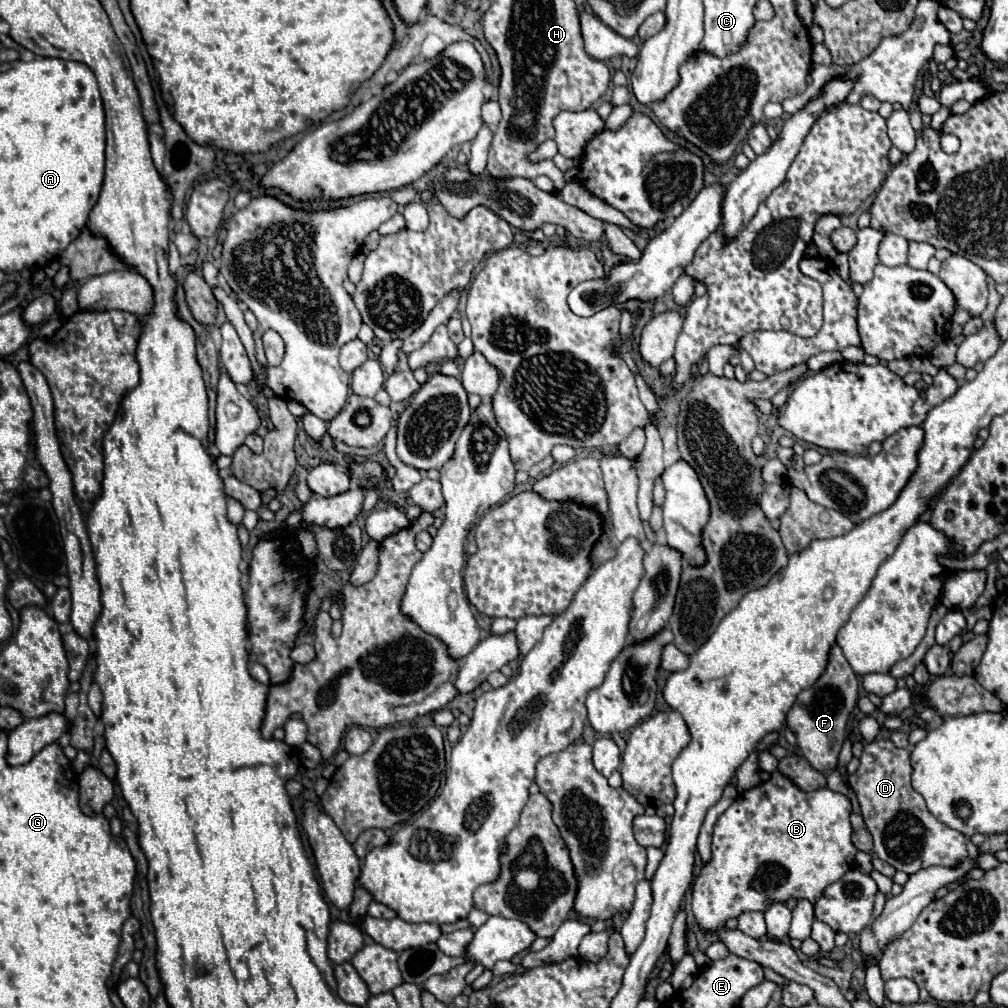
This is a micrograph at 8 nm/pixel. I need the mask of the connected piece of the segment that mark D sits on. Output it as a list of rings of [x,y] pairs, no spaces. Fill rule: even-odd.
[[[878,739],[864,745],[860,767],[848,777],[848,785],[860,801],[866,827],[874,837],[874,855],[890,863],[896,871],[904,871],[908,875],[916,873],[920,867],[952,867],[952,863],[960,863],[960,859],[968,857],[966,837],[940,823],[926,809],[924,797],[910,785],[910,775],[910,753],[906,749],[898,749],[890,739]]]

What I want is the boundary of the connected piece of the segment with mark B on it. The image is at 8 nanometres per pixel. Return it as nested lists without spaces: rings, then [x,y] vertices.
[[[778,771],[772,773],[772,779],[766,781],[766,783],[760,783],[744,793],[740,793],[736,797],[736,801],[718,817],[716,825],[714,825],[714,837],[712,837],[712,859],[702,867],[700,875],[696,877],[694,885],[692,885],[692,913],[696,917],[696,923],[700,925],[700,929],[704,933],[716,933],[720,927],[724,927],[724,923],[730,919],[730,917],[738,917],[740,913],[744,911],[766,911],[768,905],[772,903],[778,903],[778,901],[786,901],[790,897],[794,899],[808,899],[810,903],[816,903],[816,899],[822,895],[824,887],[828,887],[830,883],[834,883],[836,879],[840,879],[846,871],[850,871],[854,867],[854,855],[856,855],[856,847],[852,845],[852,827],[850,827],[850,811],[852,811],[852,805],[850,801],[842,795],[842,793],[834,793],[830,789],[818,789],[818,791],[800,791],[790,779],[786,779],[784,775],[780,775]]]

